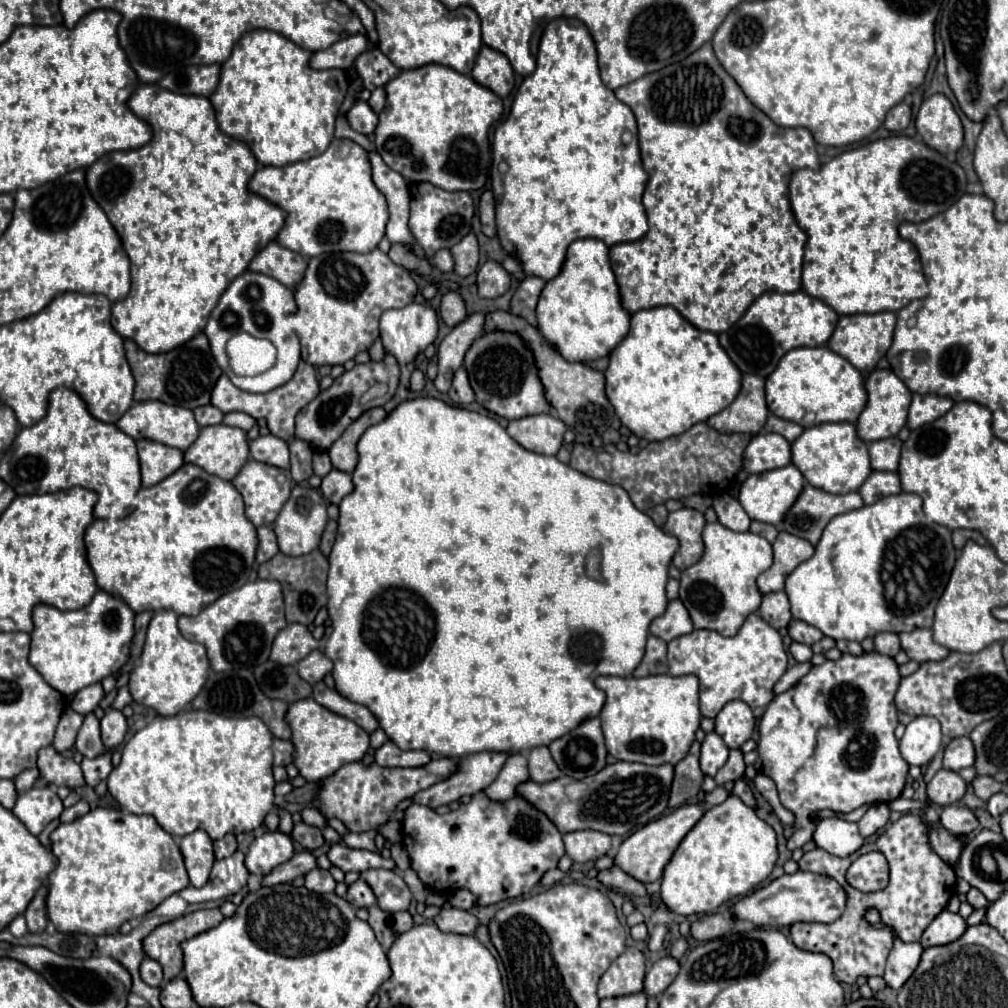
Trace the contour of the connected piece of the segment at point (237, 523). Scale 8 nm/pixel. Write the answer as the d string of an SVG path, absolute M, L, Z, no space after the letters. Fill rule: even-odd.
M182 465L176 473L172 473L170 477L166 477L164 481L160 481L158 485L152 487L142 487L138 491L138 505L136 509L118 521L102 521L96 519L84 533L84 543L86 543L86 555L88 555L88 563L94 571L96 583L102 591L120 597L134 613L142 613L142 611L158 611L158 609L172 609L180 615L198 615L204 607L208 607L208 603L214 603L220 595L234 591L236 587L242 587L248 581L248 575L252 571L254 565L254 555L256 555L256 527L246 519L244 515L244 501L242 495L234 489L234 485L230 481L224 481L216 475L210 475L206 471L202 471L196 465Z

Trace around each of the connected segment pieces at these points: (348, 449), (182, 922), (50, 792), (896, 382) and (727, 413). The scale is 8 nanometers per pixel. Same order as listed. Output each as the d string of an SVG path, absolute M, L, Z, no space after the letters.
M382 407L370 409L364 415L360 415L350 427L344 429L344 433L332 443L332 447L326 451L330 455L330 461L336 469L344 473L352 473L358 463L358 453L356 453L356 443L360 435L370 427L380 423L386 417L386 411Z
M204 909L194 911L184 917L178 917L170 923L158 925L144 941L144 953L158 961L164 969L164 983L178 977L182 973L182 951L180 943L186 939L192 939L212 927L216 927L222 921L220 909Z
M32 787L24 795L18 797L12 813L26 825L32 835L40 835L40 831L64 811L60 797L52 787Z
M874 369L874 371L866 373L864 375L864 387L866 387L866 393L868 393L868 401L866 401L866 407L856 421L858 437L862 441L870 443L870 441L878 441L878 439L898 435L898 431L906 423L908 403L912 399L912 393L908 391L908 387L902 383L902 379L892 369Z
M744 375L742 389L724 411L712 415L706 423L720 433L748 433L758 435L768 419L764 401L764 379L758 375Z

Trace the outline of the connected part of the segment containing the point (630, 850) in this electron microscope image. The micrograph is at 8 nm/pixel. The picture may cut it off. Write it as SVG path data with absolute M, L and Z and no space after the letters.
M682 805L682 807L674 809L670 815L664 815L660 819L646 823L644 827L640 827L628 839L622 841L622 845L614 857L614 865L620 867L630 877L638 879L640 883L658 881L662 877L662 869L670 861L674 849L684 839L684 835L694 827L694 823L700 819L702 813L704 813L704 809L700 805Z

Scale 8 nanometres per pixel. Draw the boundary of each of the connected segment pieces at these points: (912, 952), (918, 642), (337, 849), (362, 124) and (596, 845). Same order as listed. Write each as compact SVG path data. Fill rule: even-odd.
M896 941L894 949L890 951L888 961L886 961L886 973L884 973L886 985L896 989L896 991L902 989L902 985L910 979L910 975L918 967L922 951L924 949L922 949L920 943Z
M914 629L914 631L904 631L900 633L900 643L902 649L906 651L906 655L918 663L924 661L940 661L944 657L948 657L948 649L938 645L932 639L932 631L930 629Z
M336 843L328 849L328 859L332 865L340 867L344 873L346 871L366 871L372 867L384 867L384 869L394 869L394 861L392 859L384 859L380 853L372 853L372 851L364 851L364 849L352 849L346 847L342 843Z
M356 101L352 109L346 113L346 119L352 125L352 129L356 129L362 135L370 135L378 123L378 115L370 109L366 101Z
M572 831L564 835L566 853L576 863L594 861L610 851L610 837L600 831Z

